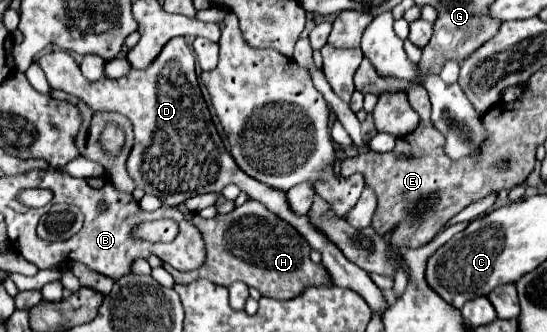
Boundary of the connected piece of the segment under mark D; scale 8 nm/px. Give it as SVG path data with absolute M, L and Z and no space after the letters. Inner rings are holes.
M171 38L161 50L159 58L147 70L131 70L129 76L117 80L99 80L99 82L85 80L79 70L79 64L73 60L73 56L69 56L63 50L49 52L35 62L45 72L51 88L77 96L93 112L113 110L131 120L135 142L129 152L125 168L135 186L141 188L145 194L157 196L163 202L163 206L165 204L175 206L183 204L193 196L207 192L221 192L227 184L237 184L249 198L265 204L267 210L277 214L281 220L289 222L309 242L311 248L321 252L323 266L331 274L335 286L357 292L373 312L383 316L389 304L383 292L373 284L369 274L357 268L353 262L345 260L339 248L333 248L333 244L329 244L329 240L325 240L321 232L313 232L305 216L293 216L293 212L289 212L289 206L285 204L285 192L275 192L273 188L265 188L265 184L257 184L257 180L245 176L245 172L237 168L237 164L225 150L215 130L215 124L209 118L207 104L197 86L195 54L191 52L191 48L185 44L183 38Z

